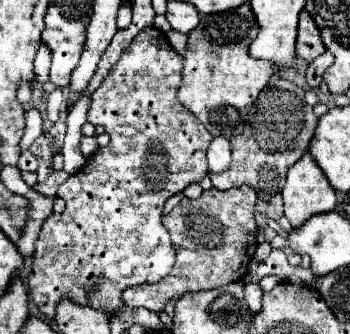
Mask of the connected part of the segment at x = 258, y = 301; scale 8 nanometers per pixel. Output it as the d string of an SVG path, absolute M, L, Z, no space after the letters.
M248 283L246 285L246 303L248 303L248 309L250 309L250 313L252 315L256 315L256 313L260 313L260 309L262 309L262 297L263 291L260 289L260 285L256 285L256 283Z

